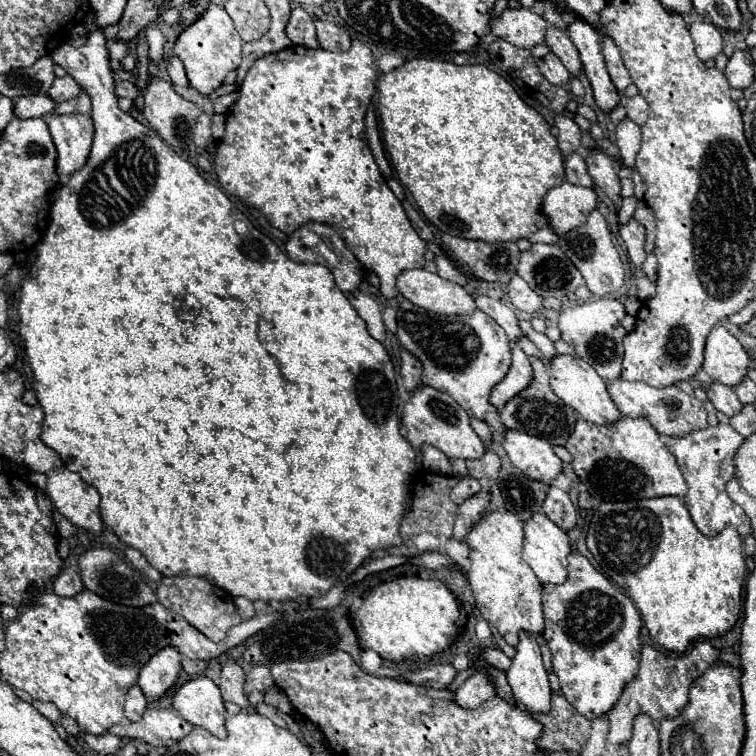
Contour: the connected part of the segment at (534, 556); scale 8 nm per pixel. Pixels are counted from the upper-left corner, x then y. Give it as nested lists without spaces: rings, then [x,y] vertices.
[[[545,514],[525,522],[523,560],[531,566],[541,584],[563,584],[567,580],[567,556],[571,544],[567,534]]]

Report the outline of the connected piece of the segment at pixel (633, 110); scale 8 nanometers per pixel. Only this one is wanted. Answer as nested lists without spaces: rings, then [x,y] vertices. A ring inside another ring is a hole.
[[[643,96],[627,98],[627,100],[625,100],[625,110],[627,110],[627,116],[629,116],[635,124],[643,126],[643,124],[647,122],[647,116],[649,116],[649,104],[647,104],[647,100],[645,100]]]

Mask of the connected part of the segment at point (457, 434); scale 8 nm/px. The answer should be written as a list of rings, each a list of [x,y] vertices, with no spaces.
[[[419,386],[411,392],[411,398],[403,410],[403,436],[417,452],[421,450],[423,444],[431,444],[445,452],[449,458],[471,460],[481,458],[485,454],[485,444],[471,428],[469,414],[449,394],[429,386]]]

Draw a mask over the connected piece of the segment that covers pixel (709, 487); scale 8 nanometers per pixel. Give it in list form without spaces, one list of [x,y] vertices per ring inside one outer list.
[[[717,424],[717,426],[709,426],[705,430],[695,430],[687,436],[665,436],[663,442],[671,450],[671,454],[677,458],[677,464],[687,480],[689,492],[685,496],[685,506],[691,512],[695,526],[705,536],[717,536],[727,524],[731,524],[739,530],[739,534],[743,538],[749,536],[751,534],[749,516],[725,492],[725,484],[735,474],[733,458],[737,454],[737,448],[745,442],[745,438],[741,434],[737,434],[729,424]]]

